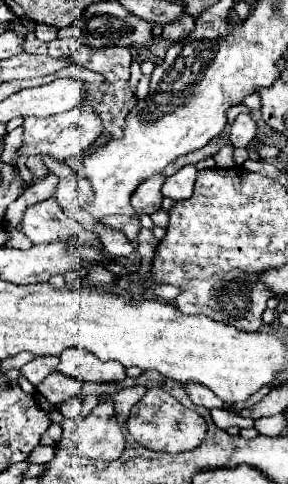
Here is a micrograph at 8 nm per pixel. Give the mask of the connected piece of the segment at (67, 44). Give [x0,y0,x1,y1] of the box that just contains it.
[23,33,131,85]

